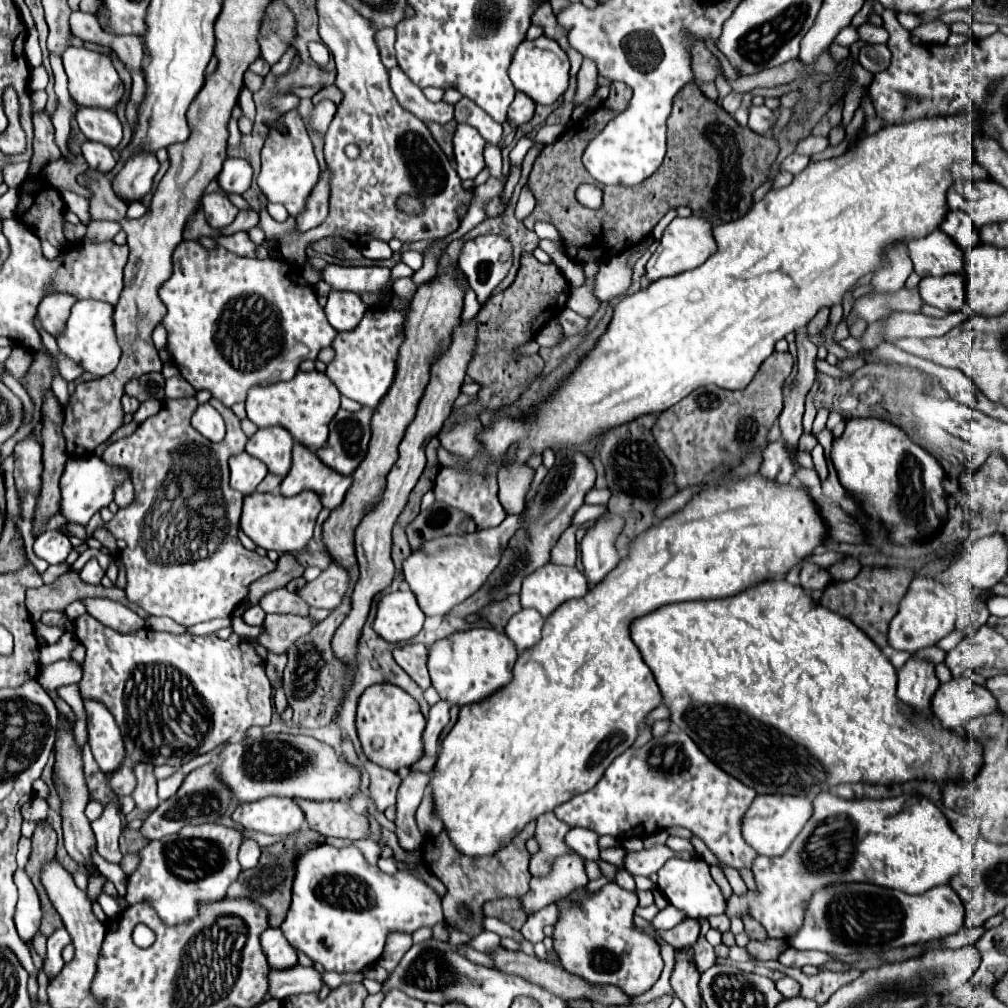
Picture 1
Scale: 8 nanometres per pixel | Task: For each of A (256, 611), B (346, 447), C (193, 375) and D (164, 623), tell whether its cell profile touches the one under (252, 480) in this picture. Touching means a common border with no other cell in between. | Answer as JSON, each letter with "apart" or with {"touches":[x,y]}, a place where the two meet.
{"A":"apart","B":"apart","C":"apart","D":"apart"}

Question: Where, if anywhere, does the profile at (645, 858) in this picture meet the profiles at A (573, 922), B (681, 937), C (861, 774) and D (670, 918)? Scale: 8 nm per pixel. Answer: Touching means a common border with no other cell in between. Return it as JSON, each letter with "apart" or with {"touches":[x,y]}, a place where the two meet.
{"A":"apart","B":"apart","C":"apart","D":"apart"}

